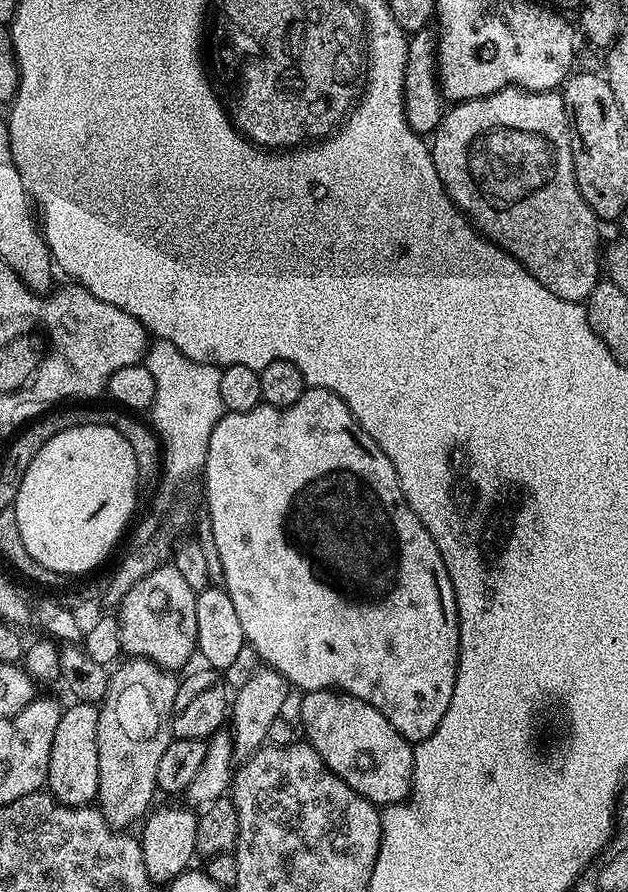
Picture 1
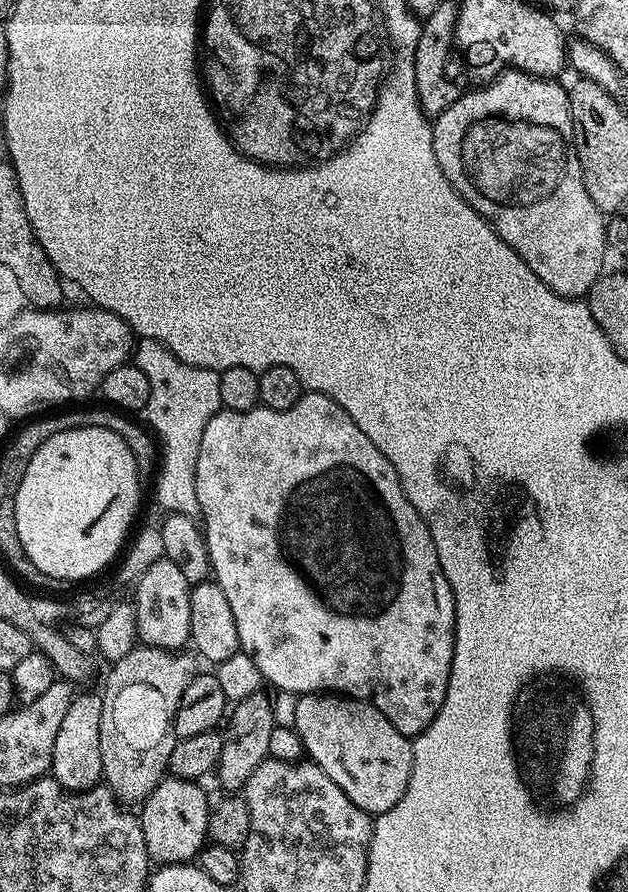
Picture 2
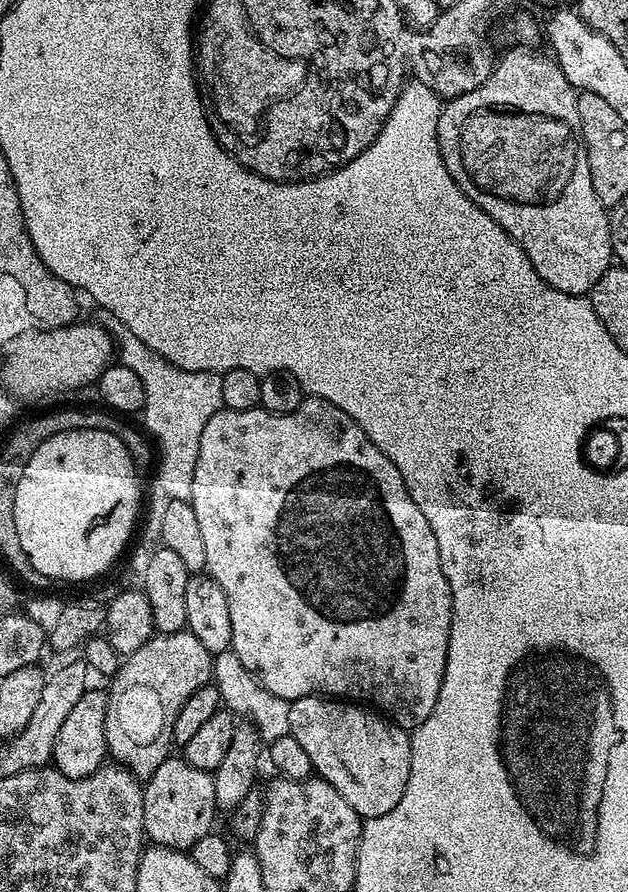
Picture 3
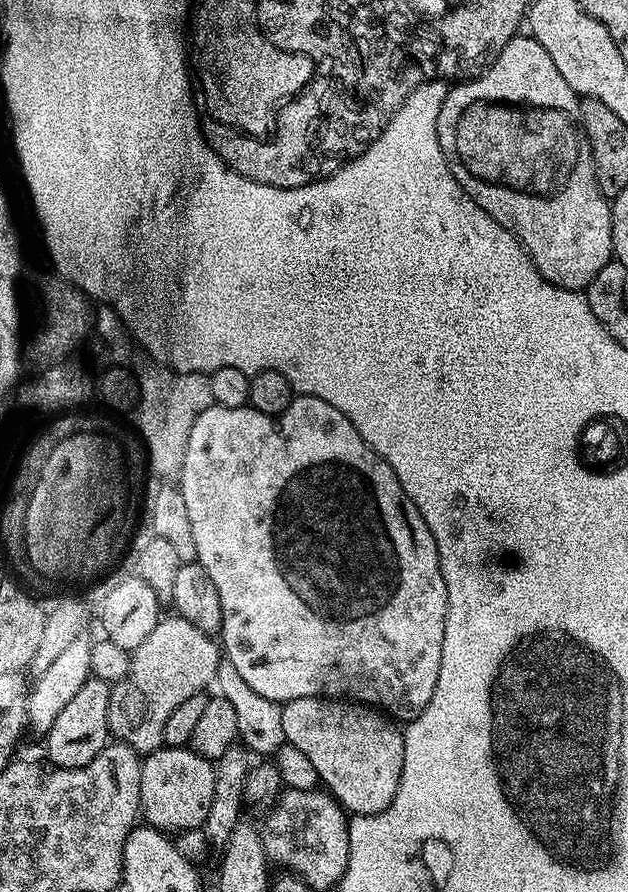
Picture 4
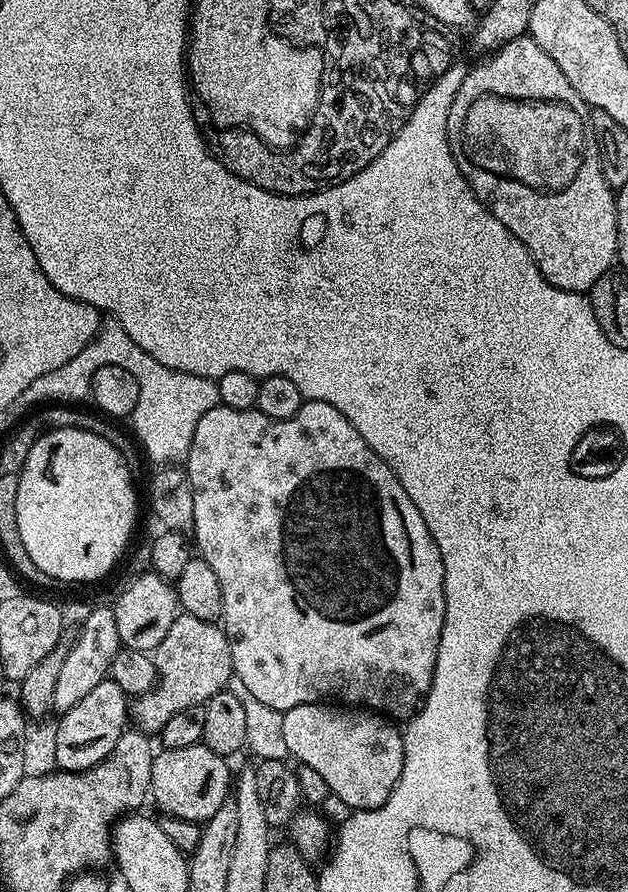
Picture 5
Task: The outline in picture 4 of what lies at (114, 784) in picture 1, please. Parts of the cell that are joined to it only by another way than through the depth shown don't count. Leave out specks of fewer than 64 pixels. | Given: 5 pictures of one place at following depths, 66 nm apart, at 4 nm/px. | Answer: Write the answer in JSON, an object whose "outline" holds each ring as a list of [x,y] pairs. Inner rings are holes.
{"outline":[[[172,614],[161,619],[160,624],[150,634],[150,638],[131,653],[132,670],[127,679],[112,688],[112,702],[108,715],[108,731],[119,743],[129,744],[141,754],[156,751],[163,745],[162,730],[166,727],[166,718],[174,714],[177,706],[182,706],[186,698],[197,695],[207,684],[216,679],[216,671],[222,661],[222,648],[213,637],[208,636],[198,626],[190,626],[186,618]]]}

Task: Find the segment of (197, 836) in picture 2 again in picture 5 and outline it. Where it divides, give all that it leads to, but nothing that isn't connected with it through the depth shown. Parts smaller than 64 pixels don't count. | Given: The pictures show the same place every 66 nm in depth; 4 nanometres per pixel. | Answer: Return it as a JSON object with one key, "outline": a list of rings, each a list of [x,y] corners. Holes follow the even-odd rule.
{"outline":[[[203,742],[194,746],[182,746],[181,748],[164,748],[157,751],[152,757],[152,769],[150,770],[150,800],[156,803],[163,815],[173,816],[189,820],[195,824],[208,820],[222,806],[222,802],[229,799],[230,789],[234,784],[234,772],[228,769],[229,761],[223,756],[214,754]]]}

